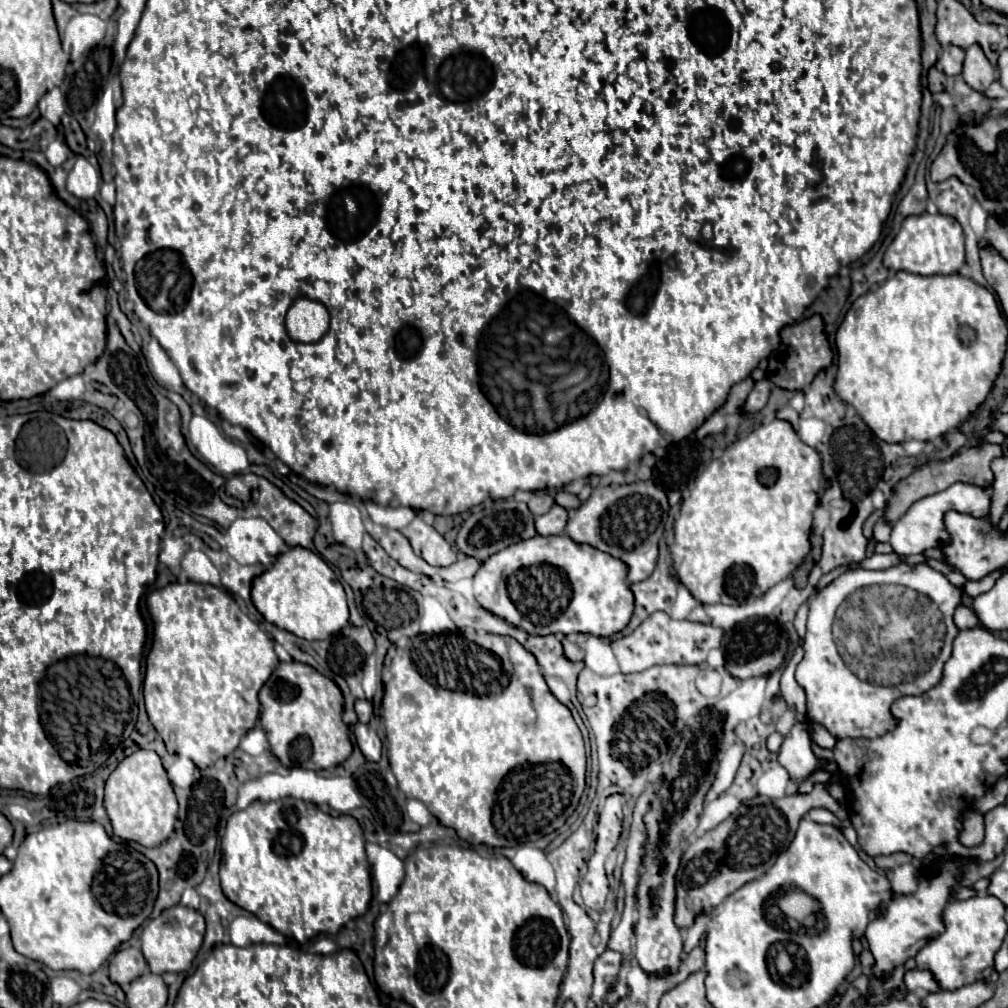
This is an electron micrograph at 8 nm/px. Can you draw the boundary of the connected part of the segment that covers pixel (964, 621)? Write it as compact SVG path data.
M960 605L954 614L954 622L959 630L973 628L977 626L978 621L978 617L974 614L971 606Z

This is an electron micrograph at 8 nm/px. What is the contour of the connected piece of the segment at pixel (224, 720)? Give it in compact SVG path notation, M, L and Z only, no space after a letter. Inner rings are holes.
M172 582L160 590L154 590L146 596L146 608L150 612L152 624L154 624L154 634L152 634L152 648L146 656L146 674L144 674L144 702L146 702L146 712L158 734L164 738L166 748L170 754L180 754L188 756L198 768L208 768L212 766L218 756L228 756L234 752L240 744L240 738L256 724L258 712L260 712L260 702L258 702L258 690L264 686L264 682L270 678L274 668L280 664L276 652L274 652L274 640L254 622L250 620L236 604L230 594L224 592L224 588L210 586L210 584L196 584L196 582Z

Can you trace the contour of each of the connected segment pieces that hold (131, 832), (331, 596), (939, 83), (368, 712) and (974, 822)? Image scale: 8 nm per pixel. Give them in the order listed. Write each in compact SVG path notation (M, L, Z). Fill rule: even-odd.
M138 750L116 766L116 770L106 780L104 808L110 816L114 836L122 840L132 840L152 848L162 844L172 834L178 816L178 802L172 790L172 782L168 780L156 752Z
M290 548L252 582L252 602L264 618L282 630L288 630L304 640L324 640L340 632L348 624L348 604L342 584L332 568L312 550Z
M936 66L930 68L930 74L928 74L928 86L930 86L932 92L944 90L944 78L942 78L942 76L944 76L944 74L940 74Z
M358 700L355 703L358 721L367 724L373 716L373 705L368 700Z
M970 810L964 814L964 828L960 832L960 842L964 846L978 846L982 840L984 840L982 814Z

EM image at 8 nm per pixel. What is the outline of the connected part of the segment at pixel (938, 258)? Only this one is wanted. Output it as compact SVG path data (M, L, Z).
M916 214L902 222L900 232L888 246L884 254L884 266L888 270L906 270L912 274L932 276L932 274L954 274L964 264L964 232L960 222L944 214Z

